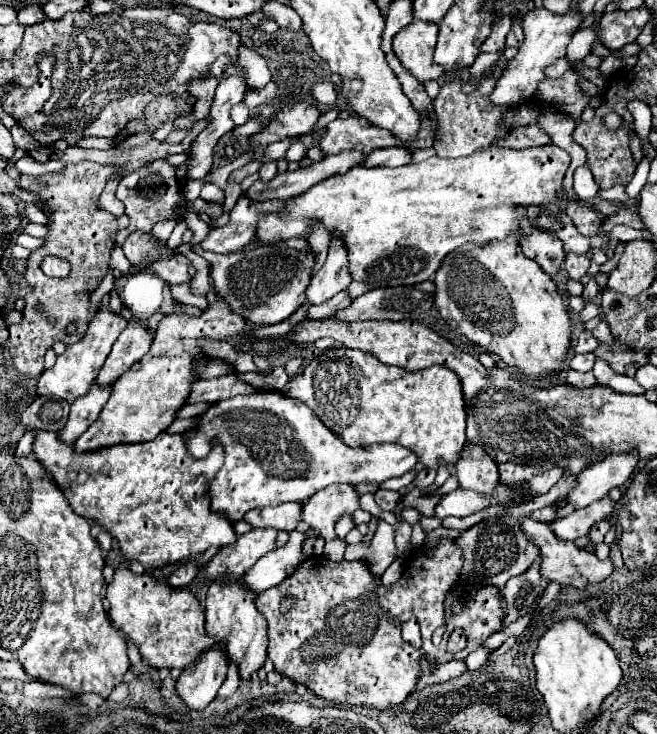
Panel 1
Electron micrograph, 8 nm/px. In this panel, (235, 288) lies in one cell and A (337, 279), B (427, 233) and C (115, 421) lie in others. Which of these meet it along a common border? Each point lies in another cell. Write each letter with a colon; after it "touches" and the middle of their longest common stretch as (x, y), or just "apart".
A: touches (306, 288)
B: touches (275, 244)
C: touches (233, 311)

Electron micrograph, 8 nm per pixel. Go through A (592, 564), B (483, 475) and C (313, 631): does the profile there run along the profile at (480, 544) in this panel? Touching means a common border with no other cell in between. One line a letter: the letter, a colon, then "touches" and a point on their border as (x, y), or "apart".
A: touches (529, 538)
B: apart
C: touches (457, 574)

